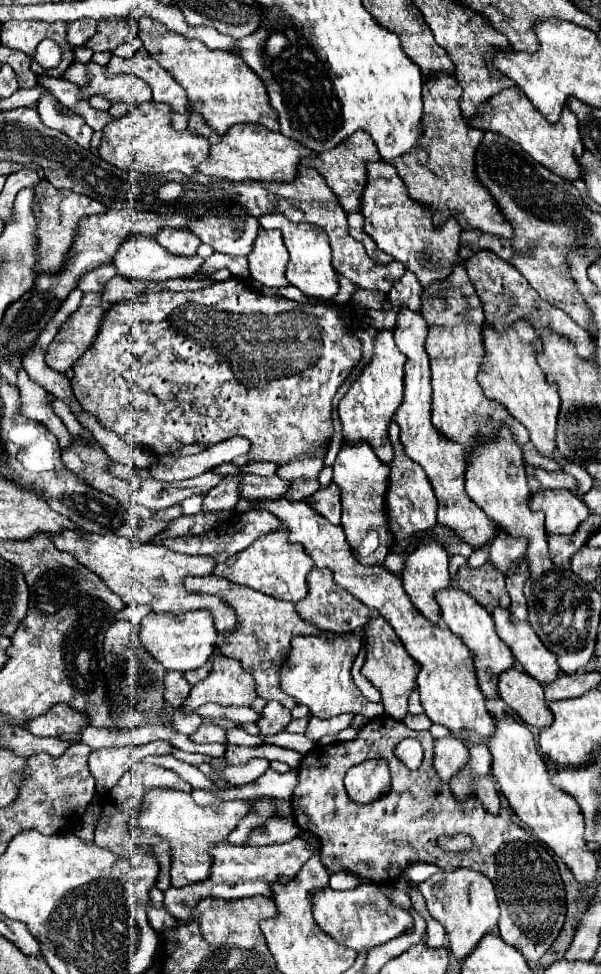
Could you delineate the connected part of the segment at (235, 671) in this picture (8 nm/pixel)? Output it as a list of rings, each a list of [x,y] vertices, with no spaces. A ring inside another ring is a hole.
[[[215,655],[209,675],[199,681],[183,703],[185,713],[193,713],[207,701],[221,705],[247,705],[257,697],[253,677],[231,657]]]

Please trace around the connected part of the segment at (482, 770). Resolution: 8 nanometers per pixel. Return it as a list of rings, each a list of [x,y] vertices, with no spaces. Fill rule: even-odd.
[[[479,743],[475,745],[467,745],[471,751],[471,761],[469,761],[469,769],[473,777],[483,777],[491,771],[491,753],[487,749],[487,745]]]

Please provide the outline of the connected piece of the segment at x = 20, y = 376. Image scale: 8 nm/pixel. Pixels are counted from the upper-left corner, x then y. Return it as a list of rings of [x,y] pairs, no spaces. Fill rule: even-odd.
[[[25,369],[17,371],[17,387],[19,387],[19,403],[21,403],[21,413],[27,419],[33,419],[41,425],[45,425],[59,441],[61,451],[69,449],[73,443],[73,437],[69,435],[67,427],[63,425],[63,421],[53,413],[53,409],[45,403],[45,395],[47,391],[37,385],[33,379],[29,379]]]

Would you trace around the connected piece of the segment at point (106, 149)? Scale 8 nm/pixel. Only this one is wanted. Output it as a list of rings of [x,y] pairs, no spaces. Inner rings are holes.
[[[157,101],[143,103],[133,109],[129,115],[111,121],[103,129],[103,139],[97,149],[99,157],[117,169],[137,171],[137,173],[169,173],[181,171],[183,175],[197,173],[197,163],[203,163],[209,155],[209,143],[203,137],[191,135],[189,129],[173,131],[169,127],[169,111],[171,107],[161,105]]]

